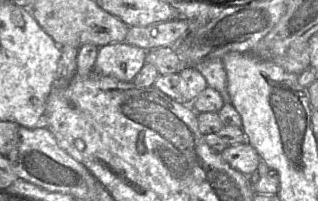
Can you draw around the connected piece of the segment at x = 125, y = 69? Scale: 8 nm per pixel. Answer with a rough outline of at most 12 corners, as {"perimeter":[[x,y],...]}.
{"perimeter":[[126,43],[99,47],[94,71],[132,82],[146,50]]}

